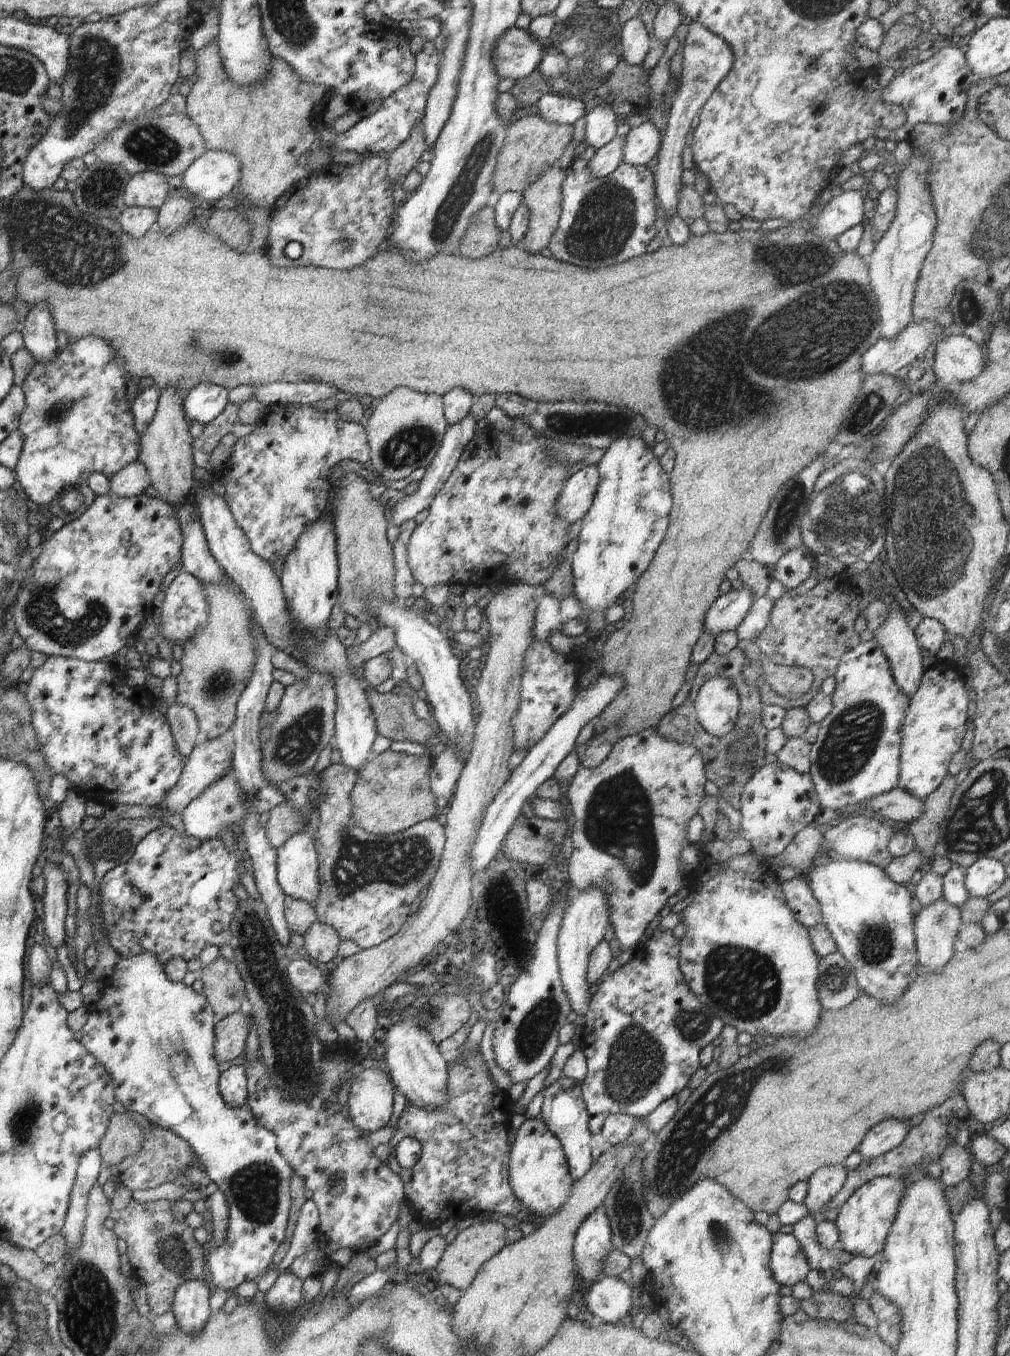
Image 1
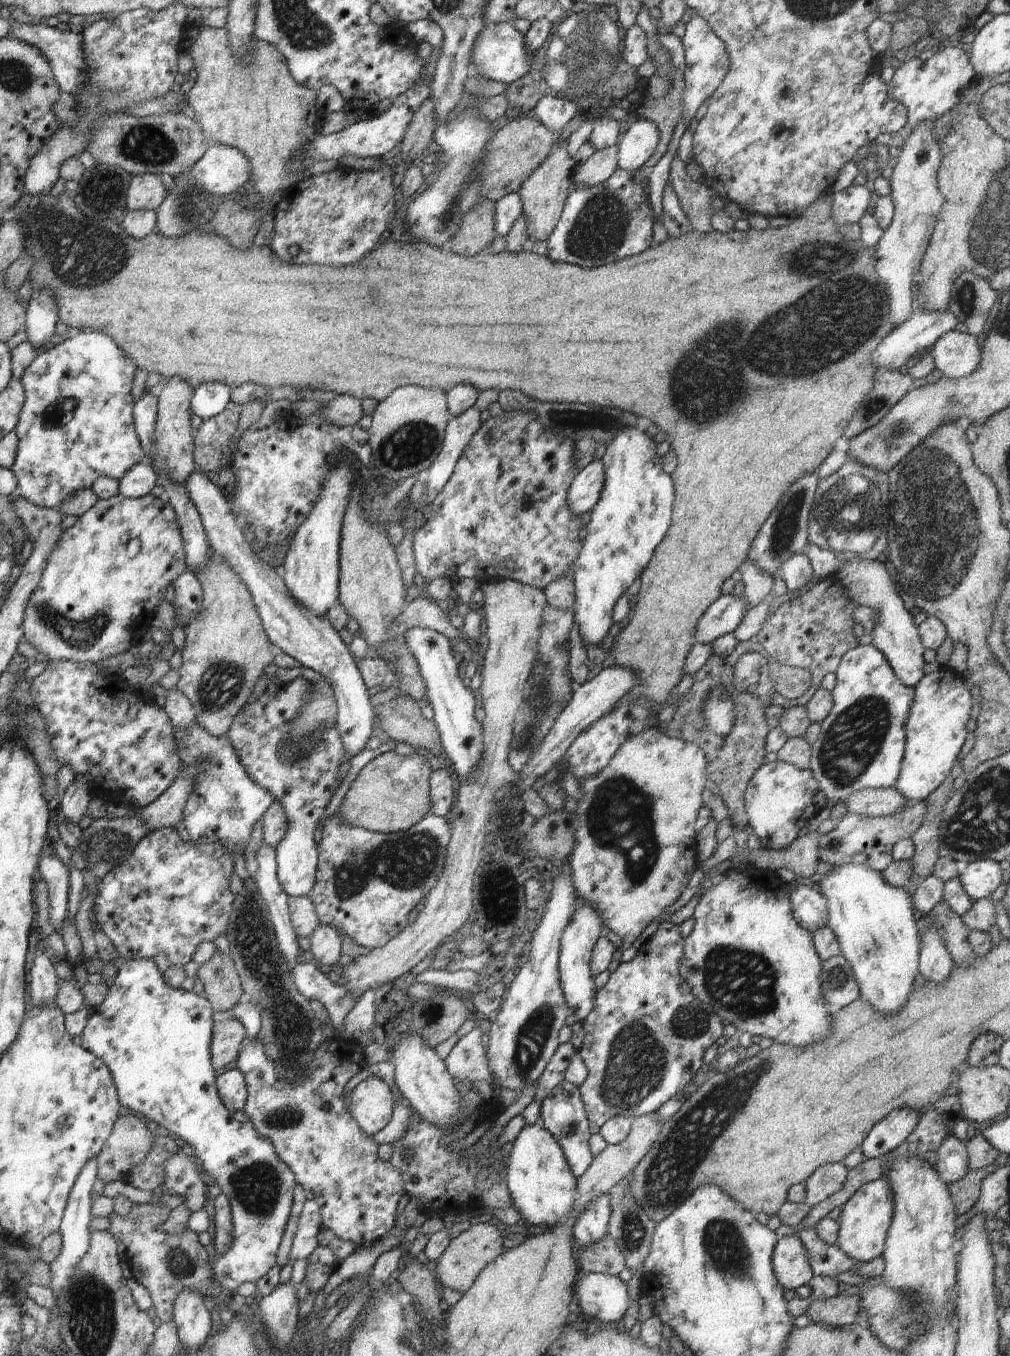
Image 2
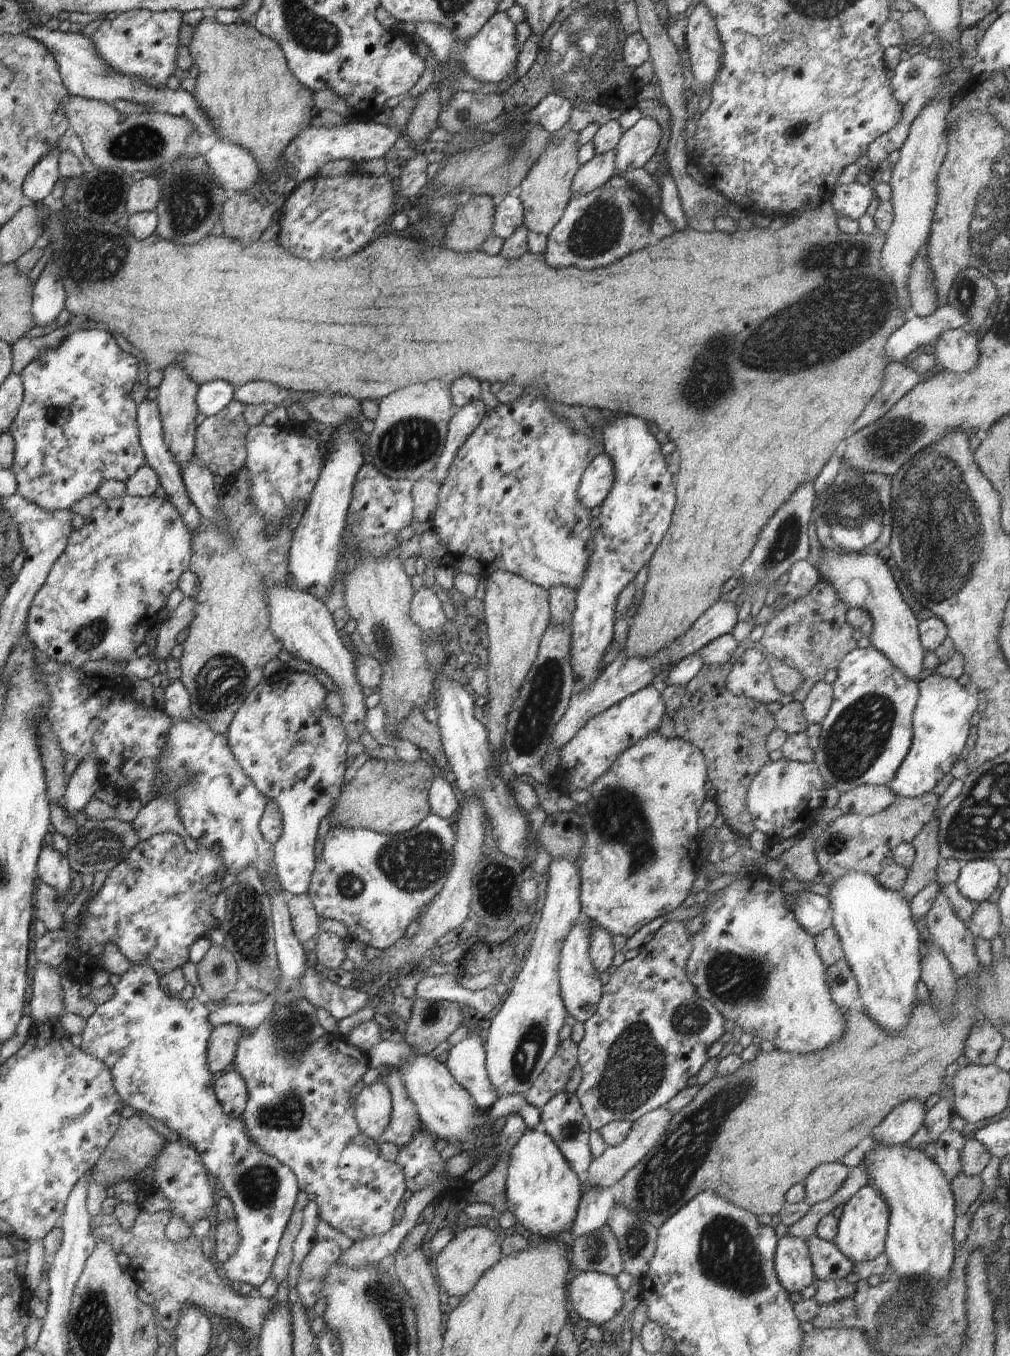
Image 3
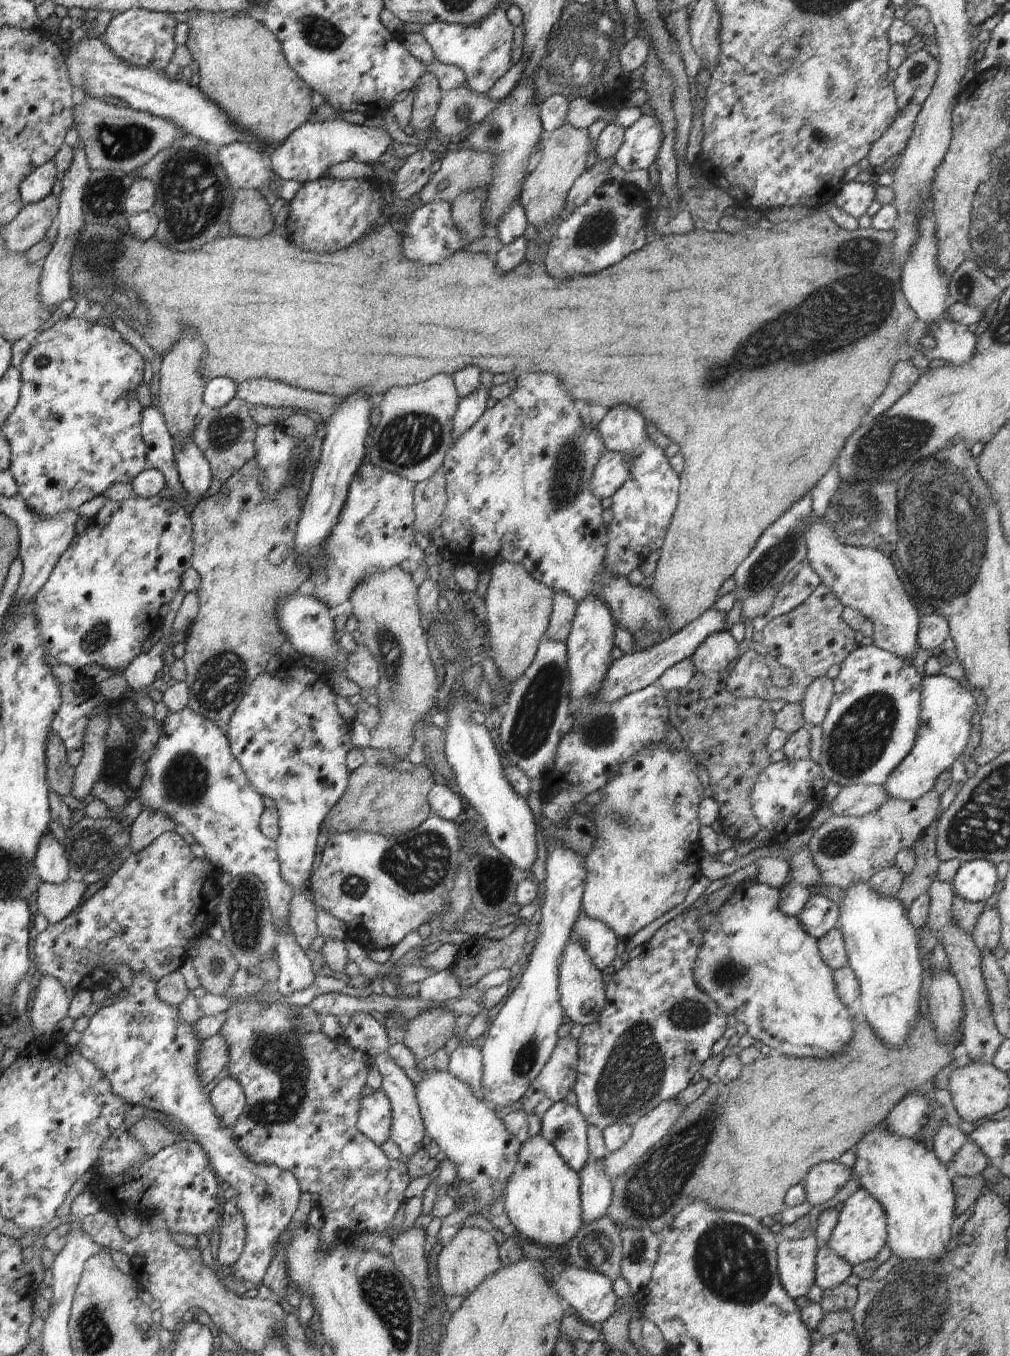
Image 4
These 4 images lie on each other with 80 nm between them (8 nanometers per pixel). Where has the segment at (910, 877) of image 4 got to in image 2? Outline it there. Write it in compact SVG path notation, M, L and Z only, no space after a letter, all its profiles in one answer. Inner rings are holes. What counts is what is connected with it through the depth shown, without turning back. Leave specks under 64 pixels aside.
M949 775L924 802L926 802L926 814L917 832L912 834L911 840L915 847L914 857L911 859L913 872L910 882L905 890L910 896L924 882L924 878L933 875L933 869L938 861L939 828L942 822L944 804L953 795L954 778Z

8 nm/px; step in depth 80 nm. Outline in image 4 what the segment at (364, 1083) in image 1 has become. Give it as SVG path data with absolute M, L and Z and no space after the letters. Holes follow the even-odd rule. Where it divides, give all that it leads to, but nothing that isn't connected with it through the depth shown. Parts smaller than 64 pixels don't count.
M374 1090L360 1100L357 1128L378 1147L388 1141L391 1123L391 1101L384 1090Z

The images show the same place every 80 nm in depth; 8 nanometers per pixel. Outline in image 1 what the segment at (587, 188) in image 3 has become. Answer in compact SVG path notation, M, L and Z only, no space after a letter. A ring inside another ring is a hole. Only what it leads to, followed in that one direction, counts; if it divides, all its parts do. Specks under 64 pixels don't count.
M625 130L598 149L594 158L588 161L588 171L595 178L603 178L615 172L623 163L623 150L626 140Z

